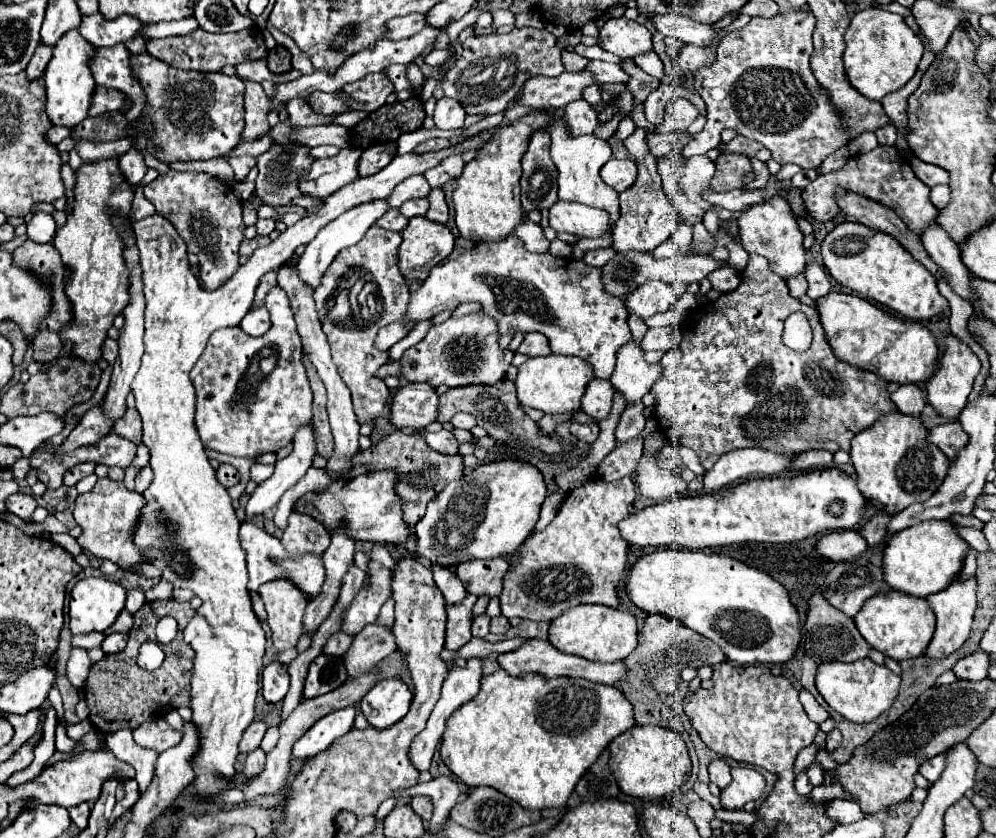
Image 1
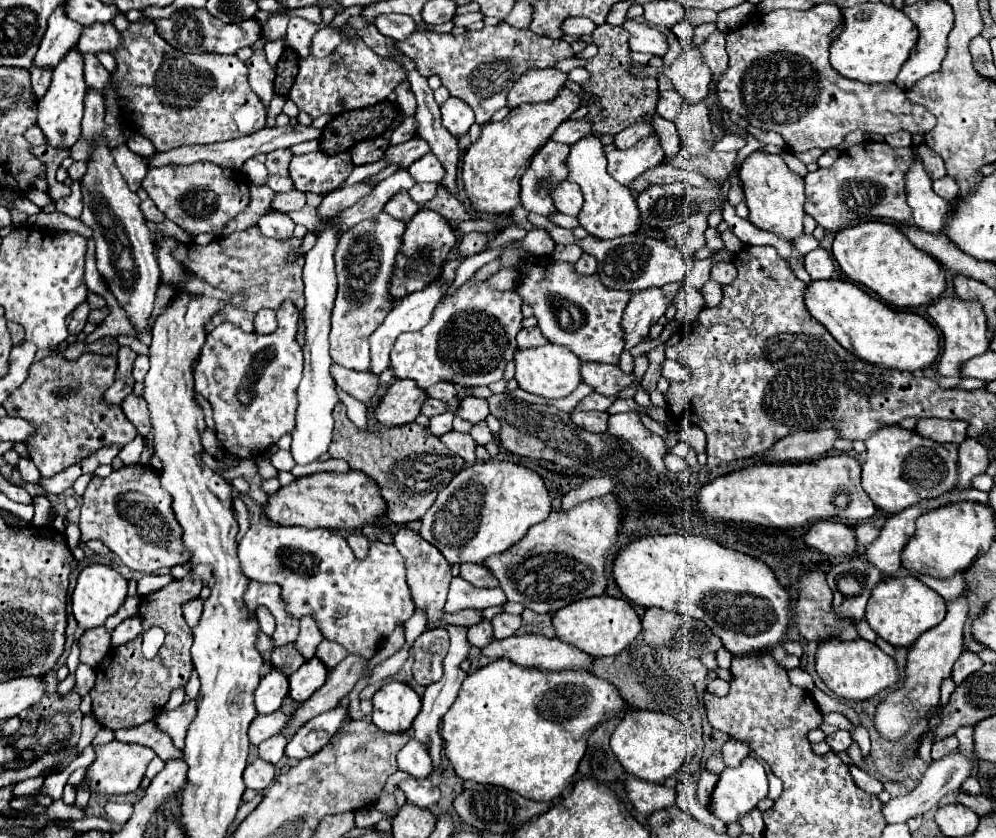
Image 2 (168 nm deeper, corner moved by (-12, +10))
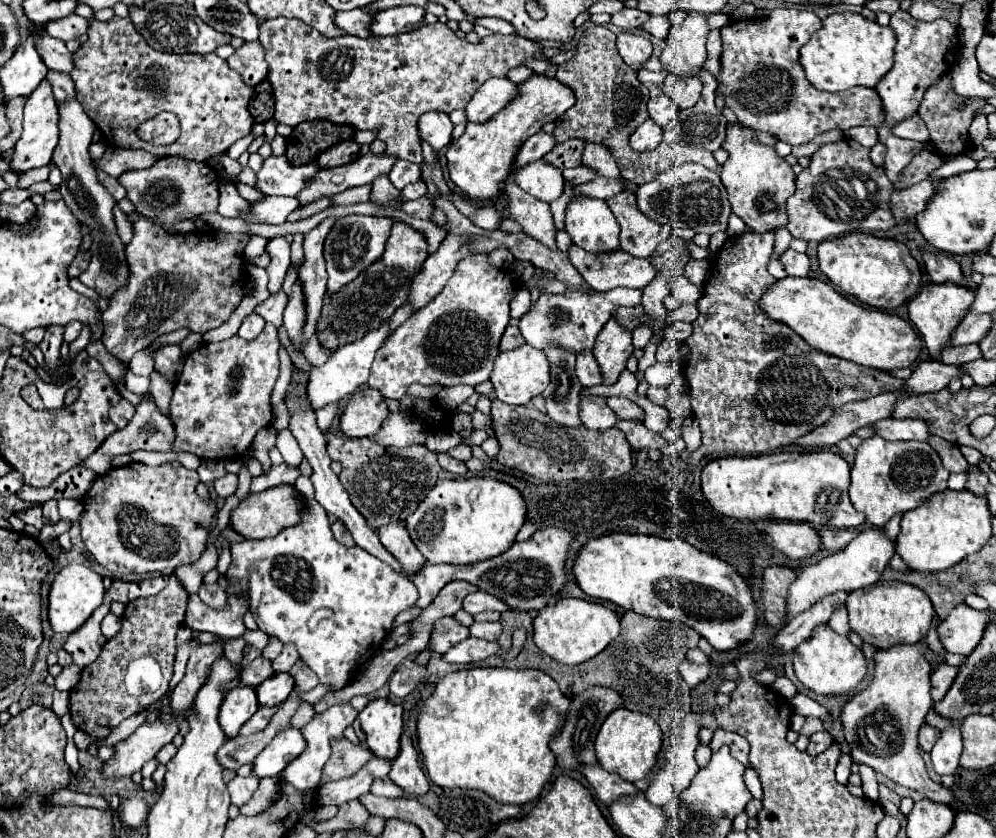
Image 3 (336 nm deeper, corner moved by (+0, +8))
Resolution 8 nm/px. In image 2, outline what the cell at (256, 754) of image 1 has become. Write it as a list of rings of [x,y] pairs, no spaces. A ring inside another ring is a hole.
[[[255,758],[247,768],[245,768],[245,786],[253,788],[253,790],[265,790],[269,788],[269,784],[275,778],[275,764],[263,760],[263,758]]]

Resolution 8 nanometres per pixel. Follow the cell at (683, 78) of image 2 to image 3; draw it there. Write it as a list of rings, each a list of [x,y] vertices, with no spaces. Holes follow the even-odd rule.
[[[689,12],[679,26],[671,28],[667,36],[667,48],[663,50],[661,56],[667,66],[667,72],[687,76],[701,70],[707,58],[705,52],[707,34],[709,34],[707,14],[699,12]]]

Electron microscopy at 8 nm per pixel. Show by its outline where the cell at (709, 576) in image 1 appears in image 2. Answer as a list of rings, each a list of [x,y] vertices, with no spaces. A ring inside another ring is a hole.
[[[693,534],[639,538],[619,552],[613,566],[613,578],[621,592],[639,606],[657,606],[705,622],[713,630],[713,634],[717,634],[723,640],[723,646],[733,656],[773,650],[775,646],[783,644],[783,638],[787,634],[791,618],[791,596],[777,582],[773,570],[765,562],[737,552],[733,548],[725,548],[709,538]]]

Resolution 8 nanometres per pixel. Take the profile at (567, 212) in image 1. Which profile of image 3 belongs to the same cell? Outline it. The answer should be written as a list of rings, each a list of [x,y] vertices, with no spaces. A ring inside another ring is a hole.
[[[533,160],[531,164],[525,164],[523,168],[515,168],[515,184],[529,192],[531,196],[543,200],[543,202],[553,202],[563,194],[563,176],[561,170],[549,162]]]

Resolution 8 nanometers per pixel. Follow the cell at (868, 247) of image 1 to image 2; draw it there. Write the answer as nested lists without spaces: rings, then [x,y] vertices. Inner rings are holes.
[[[879,220],[855,222],[839,230],[833,242],[833,256],[855,284],[867,286],[897,308],[929,306],[941,298],[947,286],[945,270],[935,258],[915,248],[895,226]]]

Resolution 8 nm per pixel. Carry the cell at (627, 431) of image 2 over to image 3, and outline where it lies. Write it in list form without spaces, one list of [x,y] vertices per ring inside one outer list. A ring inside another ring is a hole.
[[[581,396],[579,416],[581,416],[581,422],[593,430],[607,430],[619,422],[615,412],[607,406],[605,398],[601,396]]]

